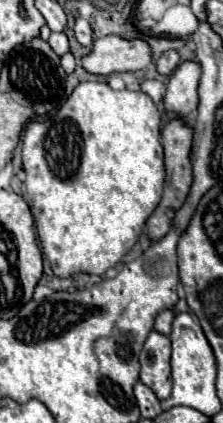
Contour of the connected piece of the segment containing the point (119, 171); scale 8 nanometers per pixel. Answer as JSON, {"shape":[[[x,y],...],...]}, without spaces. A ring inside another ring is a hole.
{"shape":[[[86,81],[74,89],[54,117],[30,121],[22,143],[22,163],[26,171],[24,199],[34,215],[38,239],[54,275],[104,275],[134,247],[144,231],[146,219],[162,197],[166,171],[158,107],[142,91],[114,91],[106,83]]]}

